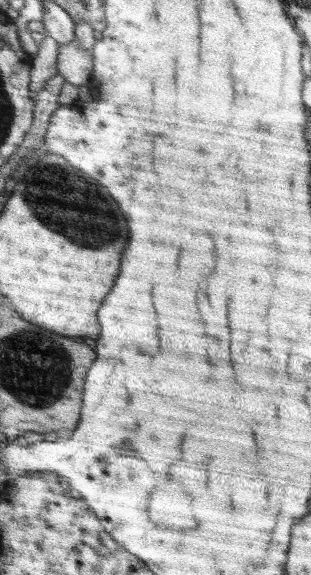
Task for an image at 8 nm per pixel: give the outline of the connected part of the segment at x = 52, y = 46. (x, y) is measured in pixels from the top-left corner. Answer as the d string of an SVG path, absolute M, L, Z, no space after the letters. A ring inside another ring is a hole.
M48 35L38 45L39 51L31 60L28 86L30 96L33 96L33 99L44 89L48 80L57 74L56 64L60 45Z

